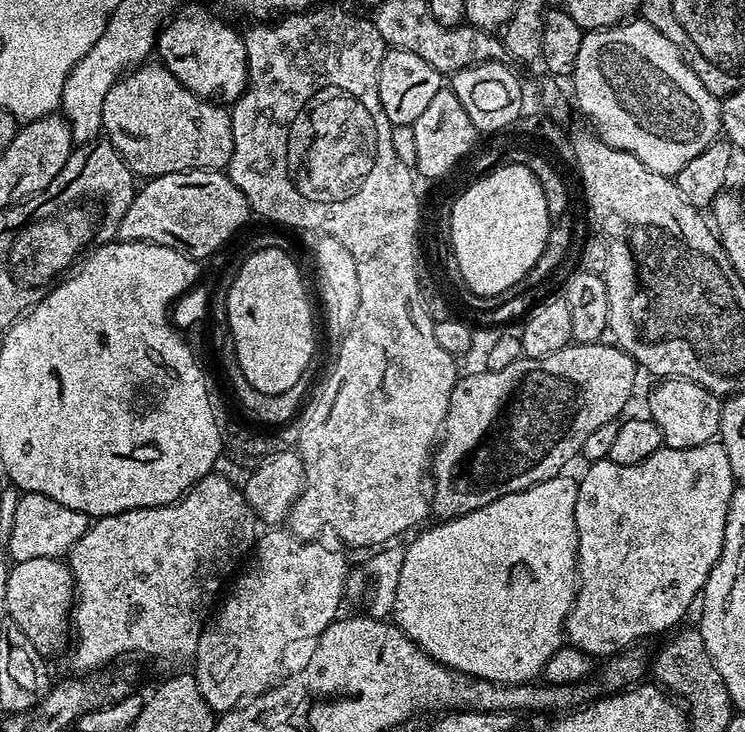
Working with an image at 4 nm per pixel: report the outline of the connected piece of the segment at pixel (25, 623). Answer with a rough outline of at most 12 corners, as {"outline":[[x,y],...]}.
{"outline":[[60,558],[9,567],[8,620],[45,658],[70,644],[76,583]]}

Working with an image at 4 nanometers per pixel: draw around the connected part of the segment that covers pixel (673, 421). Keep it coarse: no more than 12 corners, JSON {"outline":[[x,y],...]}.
{"outline":[[664,378],[647,419],[665,448],[711,444],[721,397],[689,380]]}

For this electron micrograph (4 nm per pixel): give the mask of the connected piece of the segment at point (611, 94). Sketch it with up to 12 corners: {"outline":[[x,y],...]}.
{"outline":[[642,18],[585,31],[570,83],[604,143],[663,176],[720,100]]}

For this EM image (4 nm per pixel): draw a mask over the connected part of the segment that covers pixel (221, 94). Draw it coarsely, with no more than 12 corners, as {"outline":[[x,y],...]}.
{"outline":[[187,4],[156,37],[159,63],[198,98],[248,88],[244,37]]}

